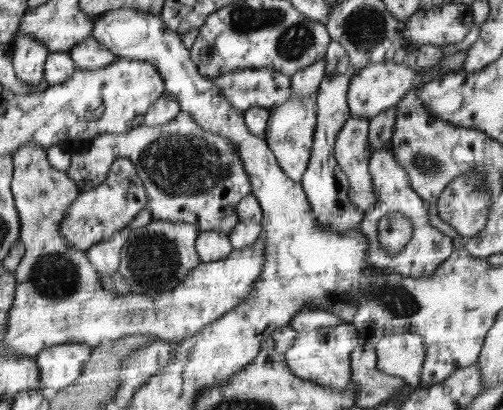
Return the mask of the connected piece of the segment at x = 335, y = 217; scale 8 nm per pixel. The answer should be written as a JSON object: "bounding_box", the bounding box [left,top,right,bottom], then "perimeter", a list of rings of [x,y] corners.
{"bounding_box":[300,41,365,232],"perimeter":[[[332,41],[328,46],[325,70],[326,73],[320,82],[315,105],[318,123],[314,135],[314,148],[307,171],[304,172],[300,183],[306,191],[308,201],[311,202],[313,212],[317,215],[317,224],[325,230],[345,232],[358,228],[365,216],[364,211],[358,209],[351,202],[351,182],[348,181],[347,174],[340,169],[335,158],[335,141],[338,132],[351,116],[347,104],[347,89],[357,70],[351,65],[347,51],[336,41]]]}

